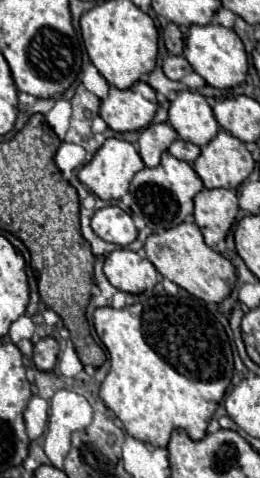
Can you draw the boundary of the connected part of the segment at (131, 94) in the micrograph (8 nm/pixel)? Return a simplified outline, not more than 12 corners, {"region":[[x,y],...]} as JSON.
{"region":[[146,82],[110,88],[100,116],[116,132],[146,128],[158,110]]}

